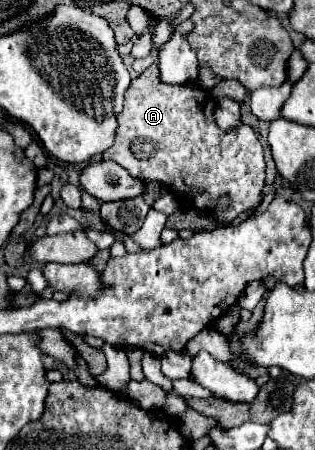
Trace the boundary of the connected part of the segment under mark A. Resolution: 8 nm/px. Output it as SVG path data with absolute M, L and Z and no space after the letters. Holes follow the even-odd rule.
M153 64L135 80L131 80L125 92L123 110L117 116L119 128L115 144L107 152L103 152L103 158L121 164L133 178L145 182L157 180L165 184L179 198L181 204L207 214L217 224L229 224L241 212L253 210L261 204L265 186L265 160L263 146L257 140L253 128L247 124L239 124L235 130L221 130L215 122L215 108L217 100L195 82L181 86L161 82L161 72L157 70L157 64ZM221 196L229 196L229 206L223 214L215 214L215 204Z

